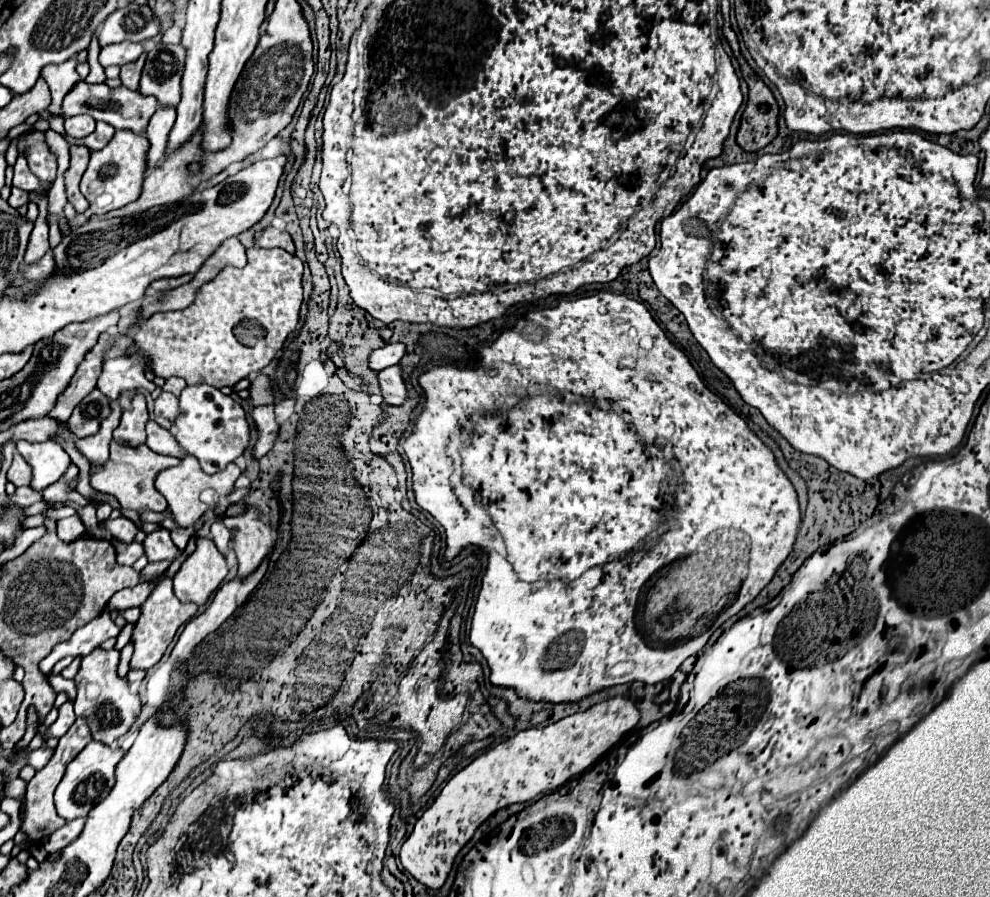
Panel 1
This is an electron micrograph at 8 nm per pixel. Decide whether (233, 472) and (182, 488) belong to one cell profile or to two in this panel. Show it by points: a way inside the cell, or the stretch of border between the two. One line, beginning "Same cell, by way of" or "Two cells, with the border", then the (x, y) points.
Same cell, by way of (208, 483)

